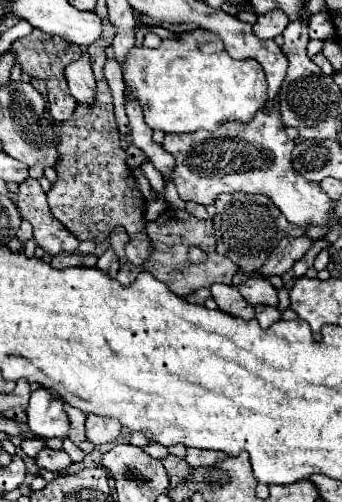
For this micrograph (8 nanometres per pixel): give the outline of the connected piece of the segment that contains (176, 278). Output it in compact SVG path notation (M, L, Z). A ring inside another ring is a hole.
M167 209L165 213L161 213L155 221L147 223L147 235L153 243L153 251L147 263L143 263L141 267L133 267L127 259L125 259L125 241L127 241L127 233L125 229L117 227L111 235L109 235L109 243L111 249L117 253L119 261L121 261L121 269L117 273L117 281L121 285L129 285L137 279L137 275L141 271L149 271L153 273L159 281L163 281L171 293L179 295L179 297L187 297L189 293L201 289L201 287L211 287L213 283L225 283L231 285L233 275L239 271L239 267L229 261L223 255L215 253L215 233L213 233L213 223L211 219L207 221L199 221L195 219L191 213L183 211L183 209ZM191 247L199 247L201 251L207 253L207 259L203 263L189 263L187 253Z

